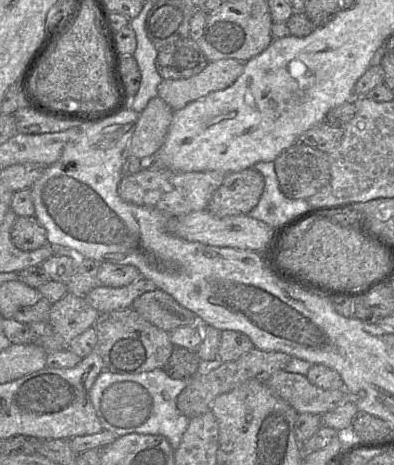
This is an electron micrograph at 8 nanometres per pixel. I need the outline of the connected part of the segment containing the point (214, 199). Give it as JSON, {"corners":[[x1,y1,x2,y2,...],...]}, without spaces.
{"corners":[[254,168,228,173,211,196,208,211,219,218,247,215,258,204,264,186,263,175]]}

